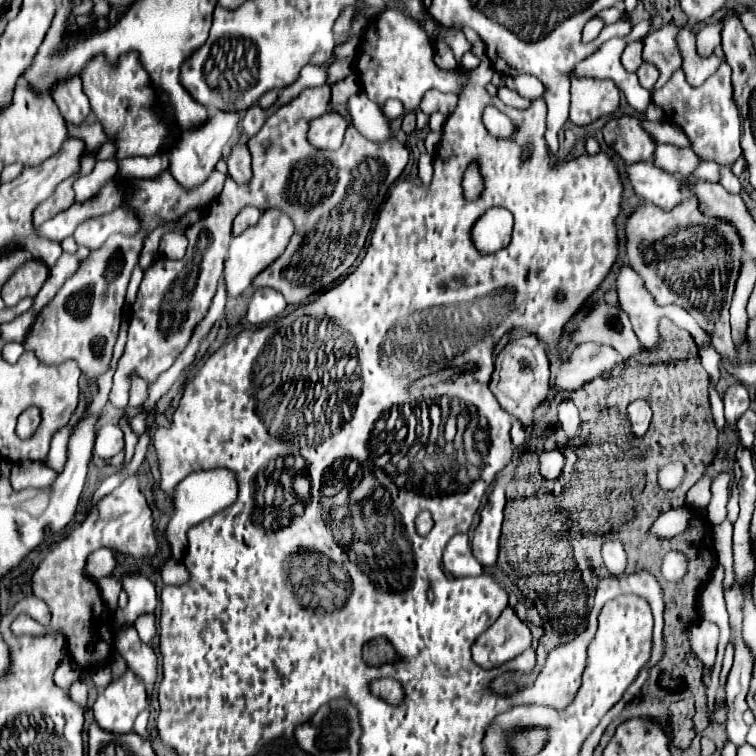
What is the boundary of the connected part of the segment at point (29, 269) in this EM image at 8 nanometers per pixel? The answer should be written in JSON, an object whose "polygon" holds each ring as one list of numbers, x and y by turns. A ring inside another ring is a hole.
{"polygon":[[36,259,23,264,3,286,1,298,5,306,15,306,21,298,37,296,49,276,48,266]]}

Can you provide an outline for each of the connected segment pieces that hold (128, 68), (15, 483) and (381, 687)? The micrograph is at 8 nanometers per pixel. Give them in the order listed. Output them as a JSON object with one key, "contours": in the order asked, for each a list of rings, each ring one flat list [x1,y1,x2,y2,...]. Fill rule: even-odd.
{"contours":[[[127,52,119,56,115,64,111,64,107,56,97,54,85,64,79,76,83,80,83,92,91,102,93,114,101,120,103,130,109,136,115,136,115,144,119,148,117,158,153,156,171,142,171,126,161,122,155,112,157,96,137,52]],[[33,461,14,463,9,474,9,482,13,490,43,488,53,484,55,478,57,478,55,471,47,467,44,462]],[[377,680,377,682,373,682,371,692,377,694,379,698,387,700,393,706,401,704,401,700,403,700,403,690,401,690,399,682,395,682,395,680]]]}

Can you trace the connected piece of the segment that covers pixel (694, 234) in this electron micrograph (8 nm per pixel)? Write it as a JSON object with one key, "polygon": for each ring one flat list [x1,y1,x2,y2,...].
{"polygon":[[693,198,683,200,671,210,643,204,625,222,625,248,627,262,643,278,645,288,653,294,655,302,661,306,679,304,687,308,687,312,699,322,699,326,709,332,711,344,717,348,717,352,721,356,733,356,735,346,729,326,729,306,741,266,741,242,737,240,737,232,733,232,729,224,721,224,721,220,709,220,707,216,701,216,701,212,697,210,697,200]]}

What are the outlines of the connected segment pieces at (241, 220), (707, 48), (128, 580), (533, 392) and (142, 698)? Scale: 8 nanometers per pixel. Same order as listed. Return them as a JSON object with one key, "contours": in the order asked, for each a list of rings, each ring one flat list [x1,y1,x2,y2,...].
{"contours":[[[255,206,243,208,243,210,237,214,237,218,233,220,233,234,237,236,237,234,241,234,245,228,255,226,257,220,259,220,259,216,261,216,261,210,259,210,259,208,255,208]],[[711,24,705,26,703,30,699,30,696,34,696,48,699,55,709,56,713,54,714,49,721,44,721,24]],[[139,572,127,574,121,578,121,586,129,596,129,602,125,608,125,620,129,620,129,624,133,624,133,620,143,612,155,612,157,594,155,594,153,582,147,576]],[[535,334,521,336,501,350,495,362,495,372,491,376,491,392,497,396,501,408,517,416,523,424,533,420,535,406,545,402,549,396,549,360,543,352,543,344]],[[127,668,103,692,99,692,93,712,101,728,117,734,133,730,135,718,147,708,145,684]]]}

